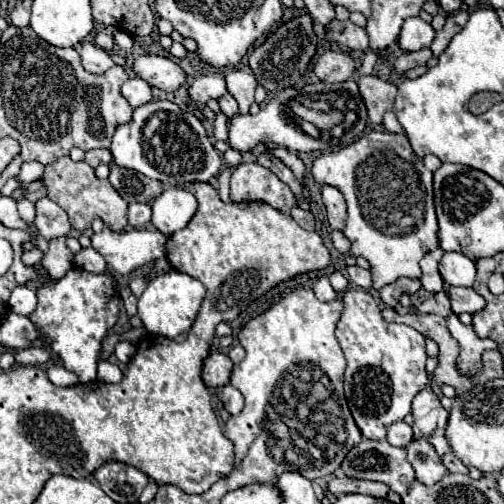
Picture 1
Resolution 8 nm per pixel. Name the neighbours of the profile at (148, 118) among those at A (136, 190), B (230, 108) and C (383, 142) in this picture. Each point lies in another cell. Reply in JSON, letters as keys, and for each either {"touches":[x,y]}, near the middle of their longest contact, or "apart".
{"A":{"touches":[139,172]},"B":"apart","C":"apart"}

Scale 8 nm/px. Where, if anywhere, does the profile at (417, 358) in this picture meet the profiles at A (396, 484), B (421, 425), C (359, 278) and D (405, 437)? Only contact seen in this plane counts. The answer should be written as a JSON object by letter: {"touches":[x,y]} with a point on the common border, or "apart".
{"A":{"touches":[374,439]},"B":{"touches":[414,396]},"C":{"touches":[364,288]},"D":{"touches":[389,427]}}

